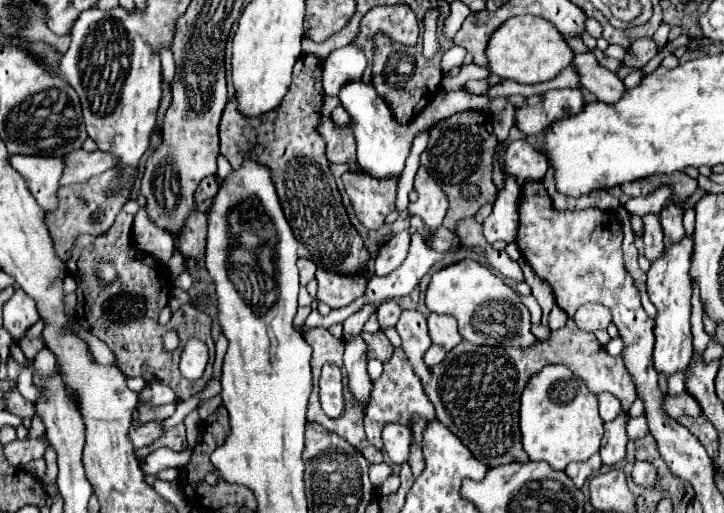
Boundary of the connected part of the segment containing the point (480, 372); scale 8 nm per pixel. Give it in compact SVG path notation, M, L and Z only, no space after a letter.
M403 311L397 325L395 325L401 341L403 341L403 349L417 373L417 377L421 379L425 393L429 397L429 401L435 407L435 415L437 419L453 433L461 439L463 445L469 447L469 451L487 467L499 467L499 465L507 465L507 463L515 463L515 461L529 461L529 455L523 451L523 443L521 443L521 431L519 431L519 397L523 387L527 385L527 381L539 373L545 365L553 365L553 363L561 363L567 365L569 369L573 369L573 373L577 373L585 385L589 387L591 393L601 393L601 391L609 391L613 393L625 409L631 407L631 403L635 401L635 385L629 377L629 371L625 369L621 357L611 357L595 339L593 333L589 331L581 331L577 329L575 321L569 317L565 327L551 331L551 337L547 341L535 341L535 345L527 347L527 349L517 349L517 347L477 347L471 345L469 341L461 341L455 349L451 349L447 353L447 357L435 365L429 367L423 361L423 355L426 352L426 346L430 346L430 336L426 318L419 311Z

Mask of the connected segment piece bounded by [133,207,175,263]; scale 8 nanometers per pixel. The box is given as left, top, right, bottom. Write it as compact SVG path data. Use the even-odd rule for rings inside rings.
M141 207L141 211L135 215L133 221L133 231L135 231L135 239L137 245L143 253L149 253L151 257L157 257L157 261L167 263L173 255L173 237L165 231L165 229L157 229L145 213L145 207Z

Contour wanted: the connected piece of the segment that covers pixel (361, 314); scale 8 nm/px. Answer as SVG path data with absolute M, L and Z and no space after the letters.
M363 305L359 311L350 315L346 319L346 327L343 330L343 338L346 337L346 333L359 335L361 331L363 331L363 325L365 325L365 321L369 319L369 315L375 311L375 307L373 305Z

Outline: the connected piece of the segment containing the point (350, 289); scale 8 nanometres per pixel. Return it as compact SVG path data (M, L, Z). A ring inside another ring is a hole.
M325 269L317 271L317 301L329 305L331 309L341 309L359 299L365 293L367 277L361 281L349 281L349 277L337 277L335 273L325 273Z

